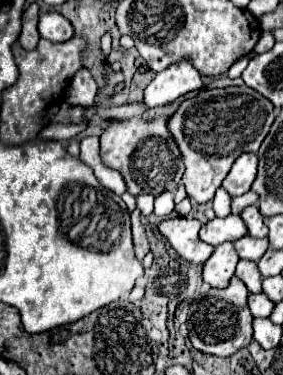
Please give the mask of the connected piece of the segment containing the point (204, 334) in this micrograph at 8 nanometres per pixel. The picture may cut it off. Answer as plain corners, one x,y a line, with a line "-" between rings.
233,277
225,289
211,289
207,295
193,301
187,317
191,345
203,353
217,355
217,357
229,357
241,347
245,347
253,335
253,329
251,329
253,317
247,307
247,295
249,291
245,283

